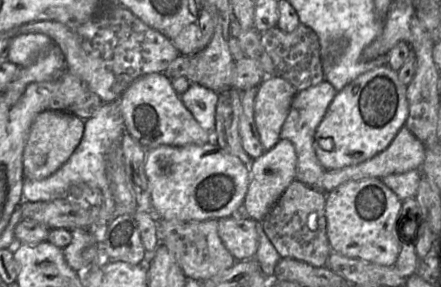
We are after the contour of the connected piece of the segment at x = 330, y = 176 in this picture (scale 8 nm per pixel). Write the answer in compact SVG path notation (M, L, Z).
M403 126L385 150L360 164L325 171L323 176L318 180L316 188L327 194L348 181L356 181L364 178L382 179L391 174L401 174L411 170L420 170L425 159L425 151L425 146L408 128Z

